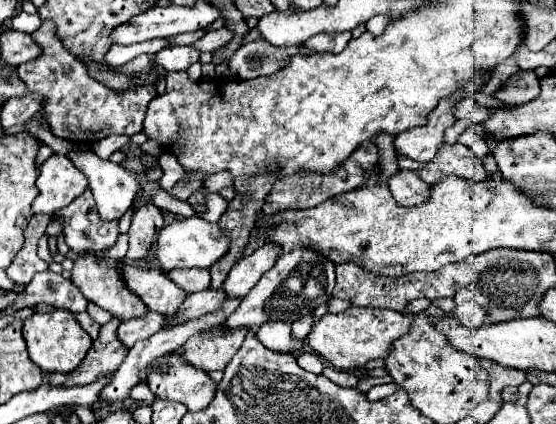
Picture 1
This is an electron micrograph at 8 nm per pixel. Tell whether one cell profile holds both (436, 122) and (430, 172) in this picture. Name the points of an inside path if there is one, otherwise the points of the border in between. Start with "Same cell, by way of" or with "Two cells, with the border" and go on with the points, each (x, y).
Two cells, with the border (399, 157), (408, 157), (409, 159), (412, 159), (413, 161), (422, 164), (428, 163), (434, 160), (434, 158), (436, 158), (438, 150), (444, 142)

